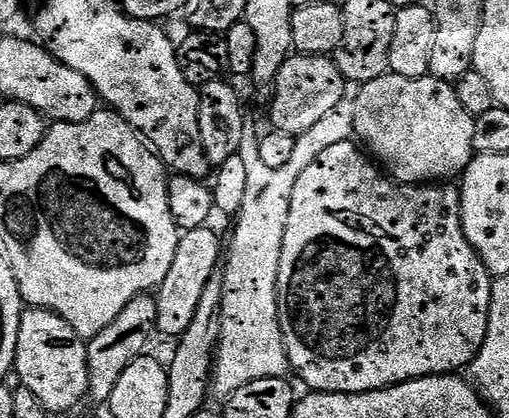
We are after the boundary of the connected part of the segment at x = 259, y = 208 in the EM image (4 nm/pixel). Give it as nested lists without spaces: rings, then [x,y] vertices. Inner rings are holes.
[[[347,80],[342,102],[337,102],[310,130],[296,137],[294,154],[278,170],[262,163],[258,154],[260,136],[246,126],[242,130],[242,146],[238,155],[246,165],[246,195],[240,215],[235,217],[236,233],[232,236],[230,252],[222,266],[224,293],[222,294],[222,334],[216,348],[216,362],[212,369],[211,391],[221,398],[233,396],[242,386],[262,378],[287,377],[290,372],[284,335],[280,329],[278,310],[278,266],[282,262],[282,238],[286,238],[286,218],[290,218],[290,194],[298,174],[322,154],[322,150],[354,136],[354,103],[360,89],[358,82]]]

